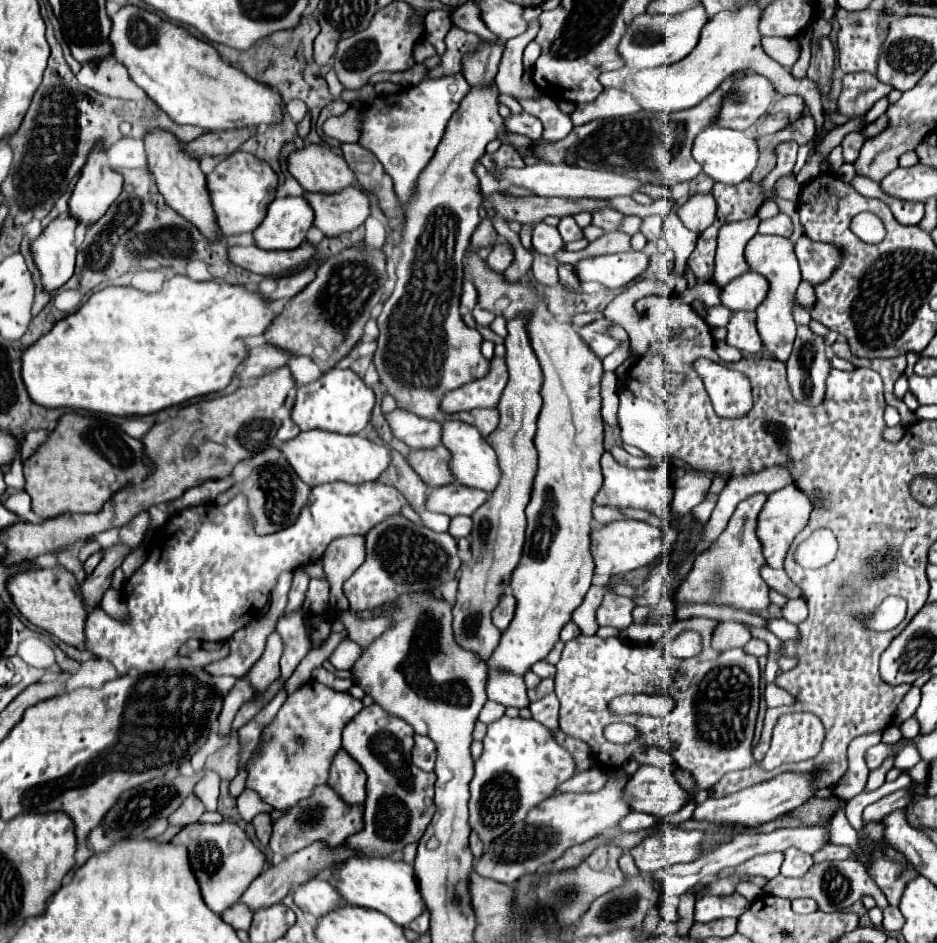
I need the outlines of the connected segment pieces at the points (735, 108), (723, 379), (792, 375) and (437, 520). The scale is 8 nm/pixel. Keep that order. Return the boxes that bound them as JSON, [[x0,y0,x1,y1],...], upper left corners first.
[[716,73,776,131],[692,359,752,417],[788,325,832,405],[420,511,450,531]]

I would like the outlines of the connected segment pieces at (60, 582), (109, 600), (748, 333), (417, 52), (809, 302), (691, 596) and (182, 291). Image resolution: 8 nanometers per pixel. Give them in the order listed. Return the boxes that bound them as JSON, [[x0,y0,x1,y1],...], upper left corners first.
[[6,567,86,645],[100,587,126,619],[728,311,762,355],[414,41,436,63],[796,281,816,309],[678,493,770,611],[22,275,276,417]]

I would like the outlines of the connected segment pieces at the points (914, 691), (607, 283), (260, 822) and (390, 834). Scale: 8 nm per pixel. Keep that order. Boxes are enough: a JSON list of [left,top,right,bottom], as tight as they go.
[[896,687,920,725],[576,251,648,289],[252,815,272,845],[342,705,434,857]]

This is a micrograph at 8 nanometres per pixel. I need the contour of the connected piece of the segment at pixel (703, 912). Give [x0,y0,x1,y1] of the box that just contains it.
[694,893,750,921]

